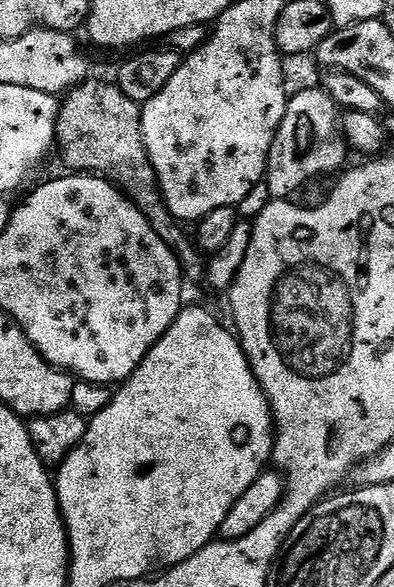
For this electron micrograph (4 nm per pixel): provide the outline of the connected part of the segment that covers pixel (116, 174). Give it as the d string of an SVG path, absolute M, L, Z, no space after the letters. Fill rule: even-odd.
M86 79L68 90L58 106L56 135L57 151L70 172L90 173L104 177L118 186L137 210L144 215L163 243L171 247L180 261L182 276L201 283L207 268L204 256L192 238L182 230L180 222L171 215L162 198L158 177L142 137L141 108L138 102L123 95L115 83Z

